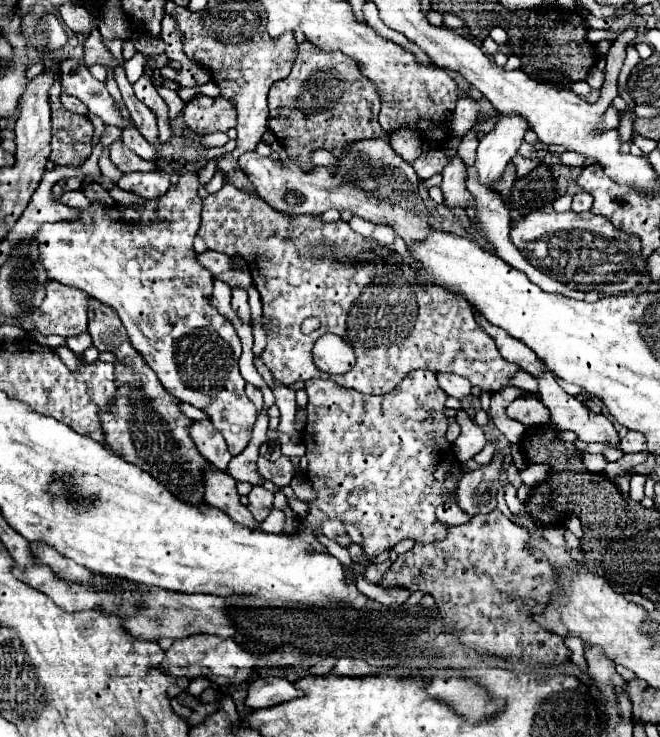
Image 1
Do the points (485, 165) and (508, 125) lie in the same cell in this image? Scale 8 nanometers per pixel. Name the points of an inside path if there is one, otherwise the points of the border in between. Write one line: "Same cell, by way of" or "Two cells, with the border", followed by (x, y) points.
Same cell, by way of (497, 145)

